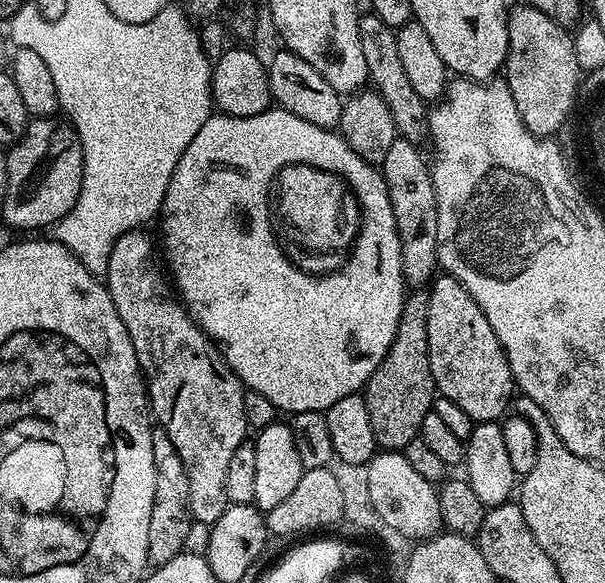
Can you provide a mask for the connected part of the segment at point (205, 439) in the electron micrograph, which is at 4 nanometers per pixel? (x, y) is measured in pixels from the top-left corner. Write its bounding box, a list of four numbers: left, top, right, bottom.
[105,229,249,526]

